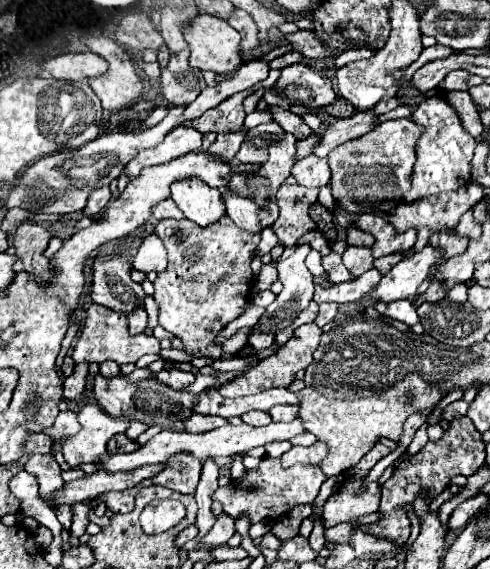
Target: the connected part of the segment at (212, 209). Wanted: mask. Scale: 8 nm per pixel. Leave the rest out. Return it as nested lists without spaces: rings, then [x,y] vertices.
[[[186,179],[172,185],[172,199],[186,219],[206,227],[226,215],[222,193],[200,179]]]

